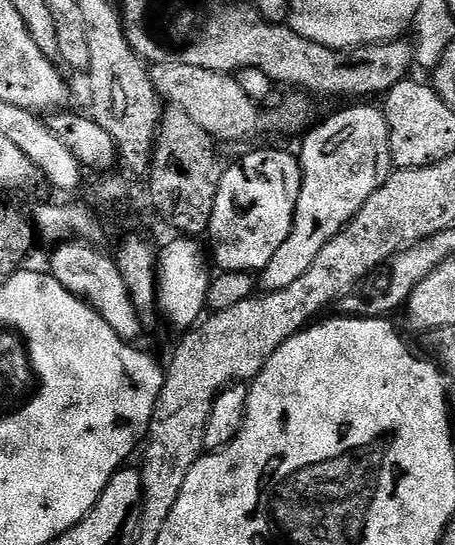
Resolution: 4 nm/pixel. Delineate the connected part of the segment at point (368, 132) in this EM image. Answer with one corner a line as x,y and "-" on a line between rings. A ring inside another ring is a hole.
351,104
348,110
339,110
331,114
323,123
312,125
302,135
302,146
297,153
299,167
303,173
301,196
297,196
297,212
295,223
281,248
277,248
277,256
269,260
269,264
261,272
261,286
264,291
289,288
293,280
305,276
309,272
309,264
317,260
317,252
337,236
365,208
365,200
385,184
387,177
393,172
391,161
391,145
389,144
389,124
382,109
375,104

